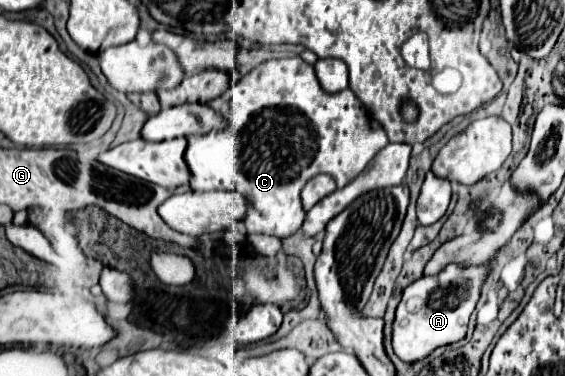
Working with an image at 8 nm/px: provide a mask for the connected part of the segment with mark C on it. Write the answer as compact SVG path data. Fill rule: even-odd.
M301 56L267 60L245 74L245 78L239 78L229 102L229 112L225 114L225 124L227 126L219 132L187 138L185 162L191 174L191 190L239 192L247 200L247 214L243 218L247 234L271 234L277 238L287 238L291 232L301 228L301 190L313 176L329 174L337 182L337 188L343 188L363 172L373 154L389 144L382 127L371 129L370 116L359 98L349 88L337 94L325 92L317 82L313 66L303 62ZM237 136L243 136L243 154L239 154Z

